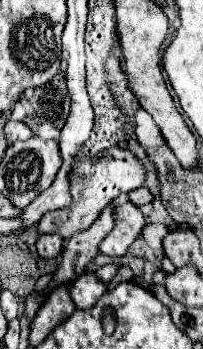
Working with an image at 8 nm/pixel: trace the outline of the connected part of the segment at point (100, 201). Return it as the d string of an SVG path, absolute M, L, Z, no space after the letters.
M114 146L114 148L106 150L102 156L98 156L96 160L90 160L90 158L82 156L76 162L76 166L72 168L72 172L70 172L70 182L72 182L70 184L72 204L68 208L60 208L60 210L44 214L42 220L36 224L38 236L50 234L50 232L58 232L64 240L68 240L74 234L90 228L90 224L100 216L100 212L112 200L116 200L124 192L132 192L132 190L144 186L146 168L130 150L122 150L122 148Z

